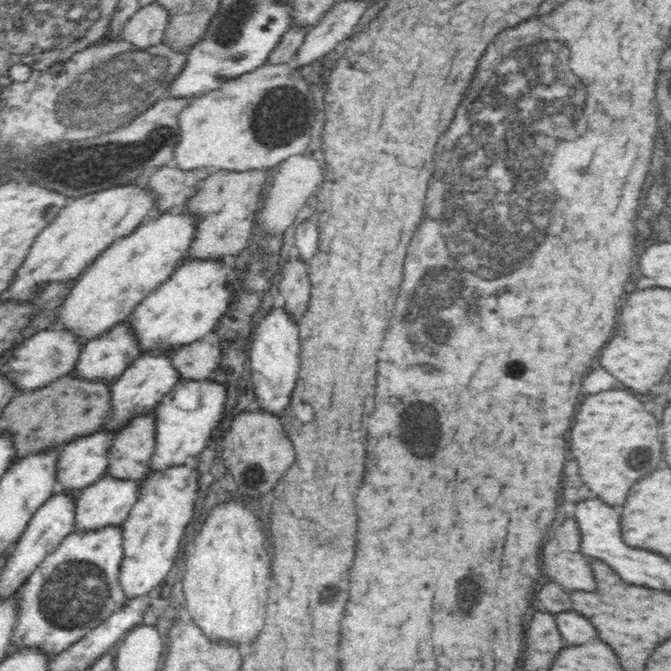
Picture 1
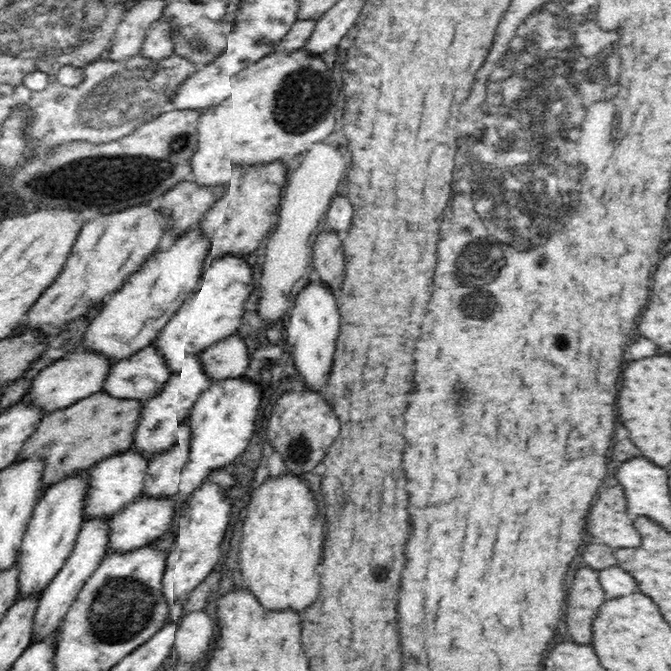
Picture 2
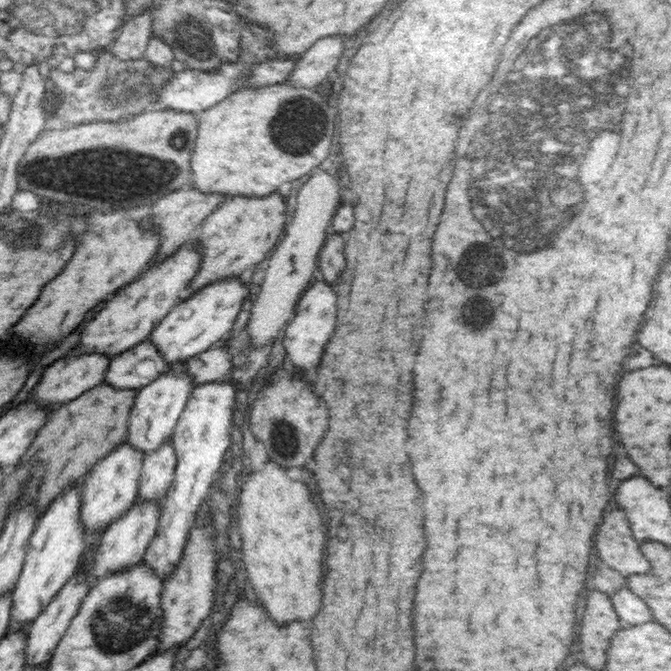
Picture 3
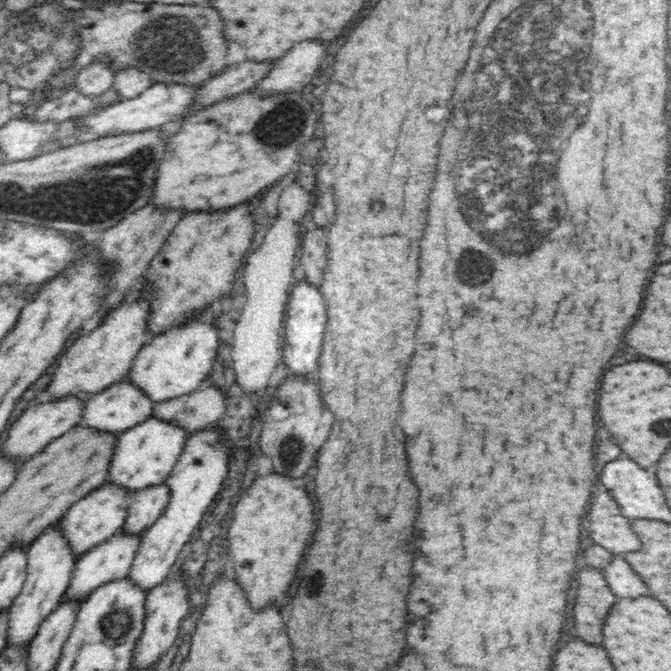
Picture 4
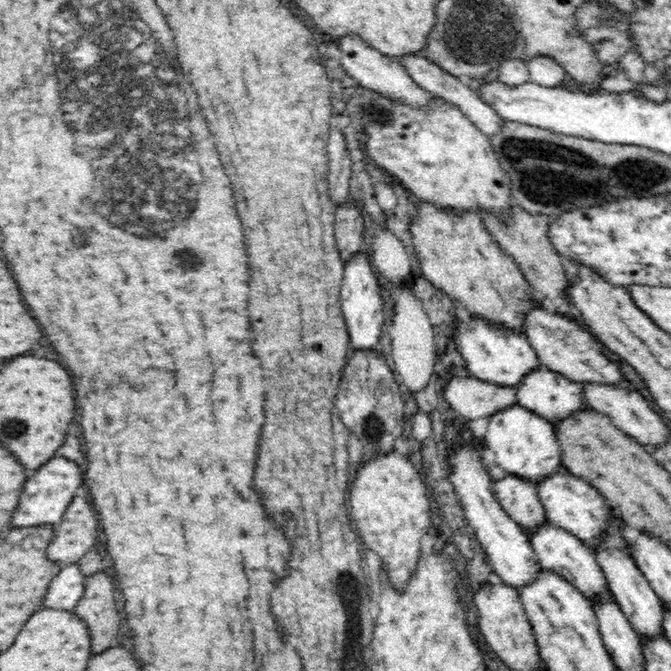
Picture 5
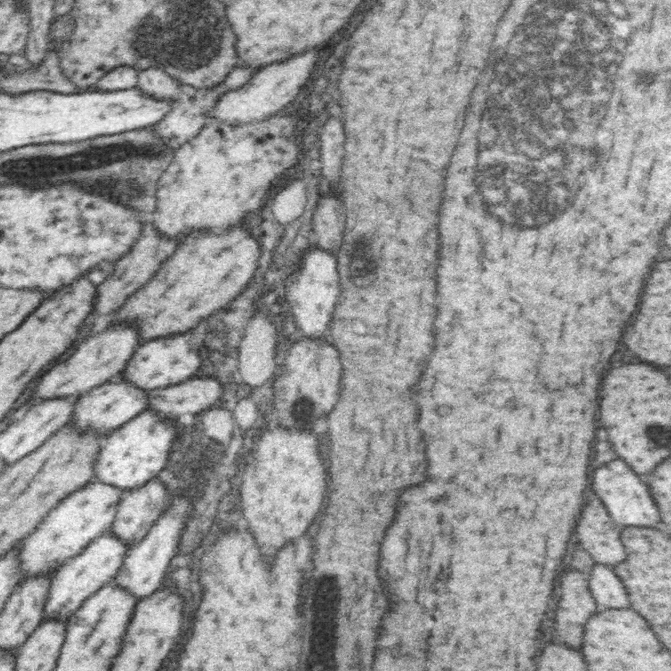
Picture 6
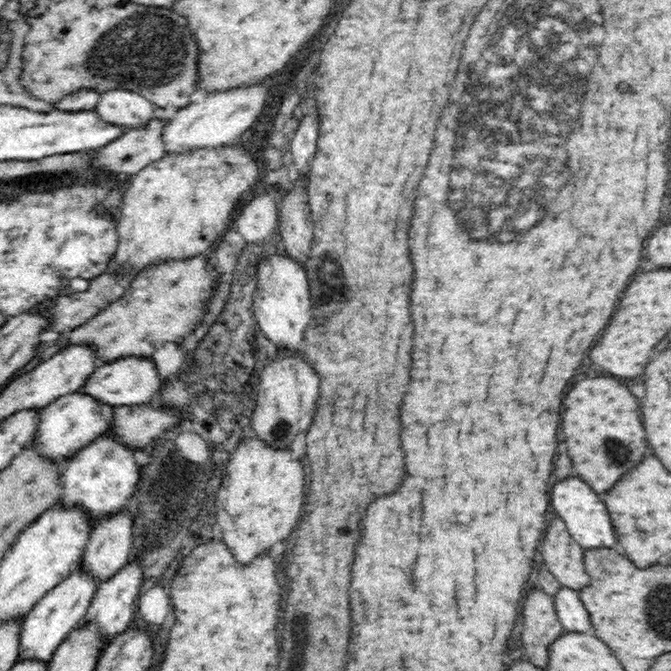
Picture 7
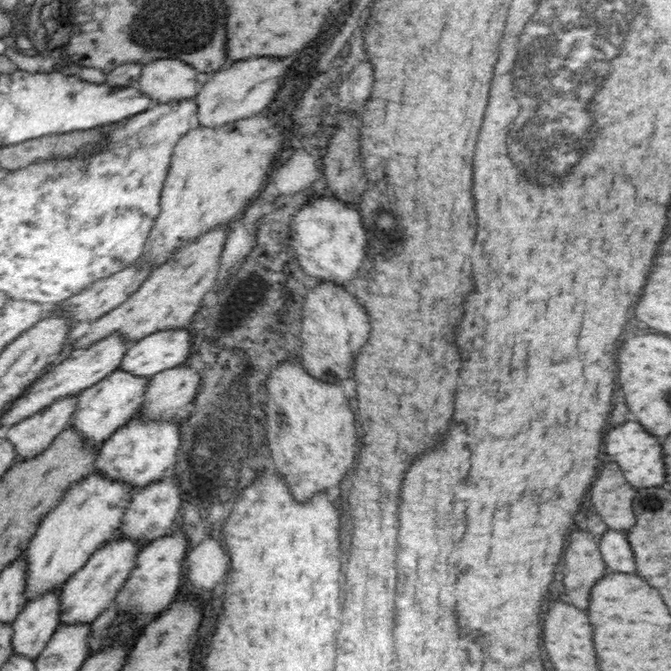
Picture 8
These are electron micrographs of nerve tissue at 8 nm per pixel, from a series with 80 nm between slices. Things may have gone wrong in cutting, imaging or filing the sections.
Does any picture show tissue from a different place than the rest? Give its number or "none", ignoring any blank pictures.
none

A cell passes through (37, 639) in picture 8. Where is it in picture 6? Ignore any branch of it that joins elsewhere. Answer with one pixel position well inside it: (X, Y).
(22, 613)

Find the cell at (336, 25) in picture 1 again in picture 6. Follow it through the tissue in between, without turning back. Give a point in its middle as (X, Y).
(271, 90)

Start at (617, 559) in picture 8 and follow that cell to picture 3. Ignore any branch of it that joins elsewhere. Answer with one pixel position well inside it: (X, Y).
(630, 608)

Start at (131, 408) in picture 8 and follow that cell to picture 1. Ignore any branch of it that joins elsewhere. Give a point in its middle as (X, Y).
(103, 359)

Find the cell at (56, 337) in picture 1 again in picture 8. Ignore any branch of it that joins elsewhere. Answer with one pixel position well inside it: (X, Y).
(30, 437)

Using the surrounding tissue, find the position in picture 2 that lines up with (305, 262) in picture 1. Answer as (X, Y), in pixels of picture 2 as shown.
(339, 245)

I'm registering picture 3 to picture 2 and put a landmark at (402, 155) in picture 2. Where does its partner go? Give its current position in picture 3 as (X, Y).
(402, 171)

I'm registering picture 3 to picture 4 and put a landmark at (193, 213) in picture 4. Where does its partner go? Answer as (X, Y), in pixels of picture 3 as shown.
(223, 207)

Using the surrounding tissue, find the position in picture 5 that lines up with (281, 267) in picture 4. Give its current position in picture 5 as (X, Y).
(378, 252)

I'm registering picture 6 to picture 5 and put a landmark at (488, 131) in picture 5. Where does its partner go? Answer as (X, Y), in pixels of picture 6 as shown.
(183, 133)

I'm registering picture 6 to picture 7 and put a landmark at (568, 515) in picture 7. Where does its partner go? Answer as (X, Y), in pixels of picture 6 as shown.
(603, 495)

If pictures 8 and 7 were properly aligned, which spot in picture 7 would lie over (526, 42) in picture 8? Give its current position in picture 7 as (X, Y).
(478, 84)

